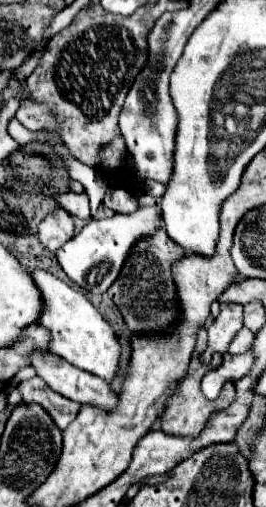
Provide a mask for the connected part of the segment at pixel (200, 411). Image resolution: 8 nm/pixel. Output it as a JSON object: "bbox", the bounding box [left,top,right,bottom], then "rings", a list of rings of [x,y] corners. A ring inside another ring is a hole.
{"bbox":[161,326,235,436],"rings":[[[201,326],[199,332],[197,332],[197,344],[195,344],[193,354],[191,354],[189,370],[187,370],[185,378],[179,382],[179,386],[175,388],[175,392],[169,396],[167,406],[165,406],[165,412],[163,412],[163,416],[161,416],[161,430],[167,432],[167,434],[173,434],[173,436],[197,436],[197,434],[205,428],[207,418],[209,418],[211,412],[223,410],[223,408],[227,408],[227,406],[235,400],[235,386],[233,386],[233,382],[225,382],[225,384],[223,384],[223,390],[221,390],[221,394],[219,394],[219,398],[217,398],[215,402],[211,402],[211,400],[207,400],[207,398],[203,396],[203,392],[201,392],[201,378],[203,378],[209,370],[219,368],[219,364],[221,364],[221,358],[219,358],[217,354],[213,354],[211,364],[203,364],[203,362],[201,362],[201,354],[203,354],[205,350],[207,350],[207,330]]]}

